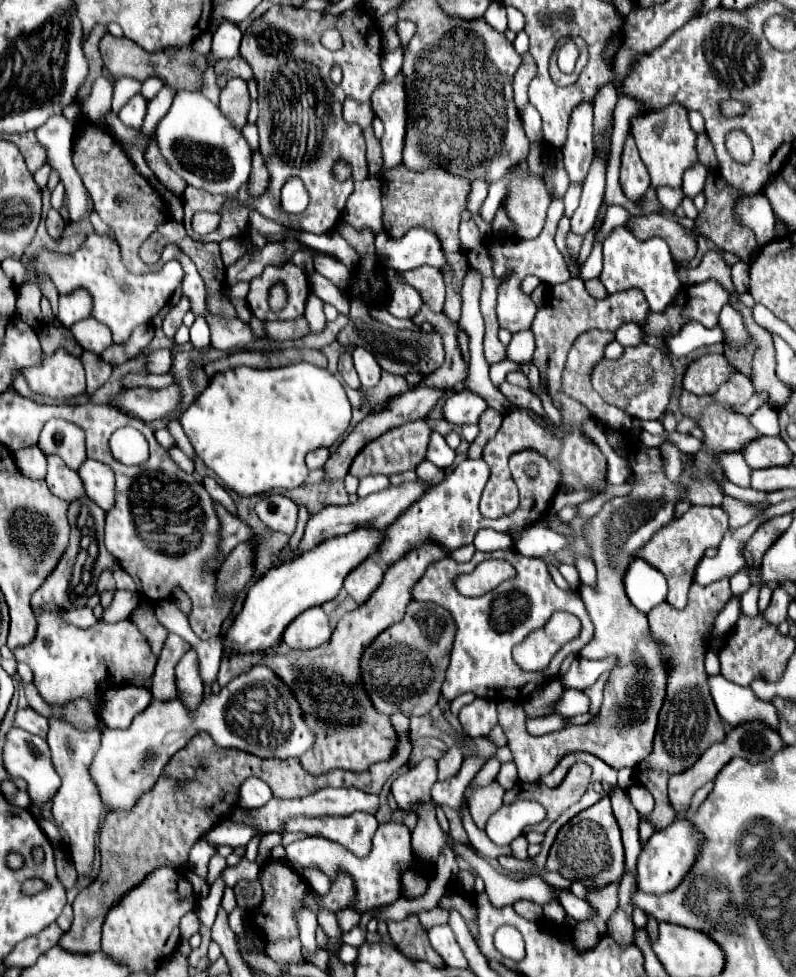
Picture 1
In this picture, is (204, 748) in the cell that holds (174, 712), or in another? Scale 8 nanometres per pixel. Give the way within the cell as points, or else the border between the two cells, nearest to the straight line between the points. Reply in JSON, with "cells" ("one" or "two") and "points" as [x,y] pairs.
{"cells":"two","points":[[159,779],[169,760],[202,731],[210,735],[214,743],[218,744],[218,747],[238,748],[258,757]]}

